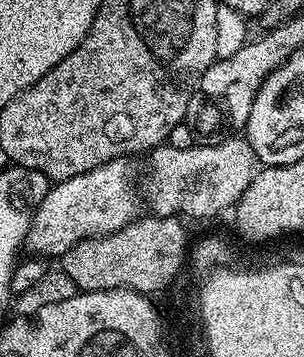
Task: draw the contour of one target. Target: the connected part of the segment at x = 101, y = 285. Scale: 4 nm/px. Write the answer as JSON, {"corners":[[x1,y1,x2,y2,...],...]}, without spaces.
{"corners":[[155,213,149,214,149,219,137,217,131,223,127,223,122,229,118,229,109,235,100,235,97,239,78,241,62,257,62,269,70,281,80,291,109,291,125,287,131,291,153,293,163,287,171,288,176,283,179,271,186,267,186,260,190,254,190,240,188,231,180,224,181,220,176,217,161,217]]}

